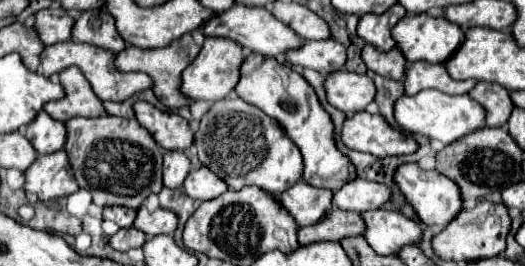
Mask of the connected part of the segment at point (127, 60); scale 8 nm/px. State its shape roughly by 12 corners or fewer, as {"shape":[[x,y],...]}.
{"shape":[[182,35],[160,49],[128,45],[114,63],[142,71],[168,107],[188,105],[178,95],[180,73],[200,47]]}

